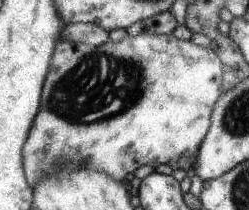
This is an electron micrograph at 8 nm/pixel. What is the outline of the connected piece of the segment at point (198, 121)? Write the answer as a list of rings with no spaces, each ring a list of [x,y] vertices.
[[[141,33],[140,35],[124,36],[119,42],[109,39],[105,44],[98,47],[90,47],[84,44],[70,43],[69,41],[58,40],[49,63],[48,76],[45,77],[44,86],[41,91],[41,104],[39,112],[33,121],[28,140],[23,148],[24,173],[31,186],[36,186],[37,181],[41,181],[48,173],[71,170],[76,171],[77,167],[85,167],[100,173],[107,173],[117,181],[126,181],[129,172],[135,172],[137,168],[147,164],[154,169],[160,164],[168,164],[172,170],[180,168],[188,171],[198,160],[200,146],[212,126],[214,107],[217,106],[218,99],[222,96],[222,63],[217,54],[209,47],[202,47],[191,41],[184,41],[171,35],[150,35]]]

